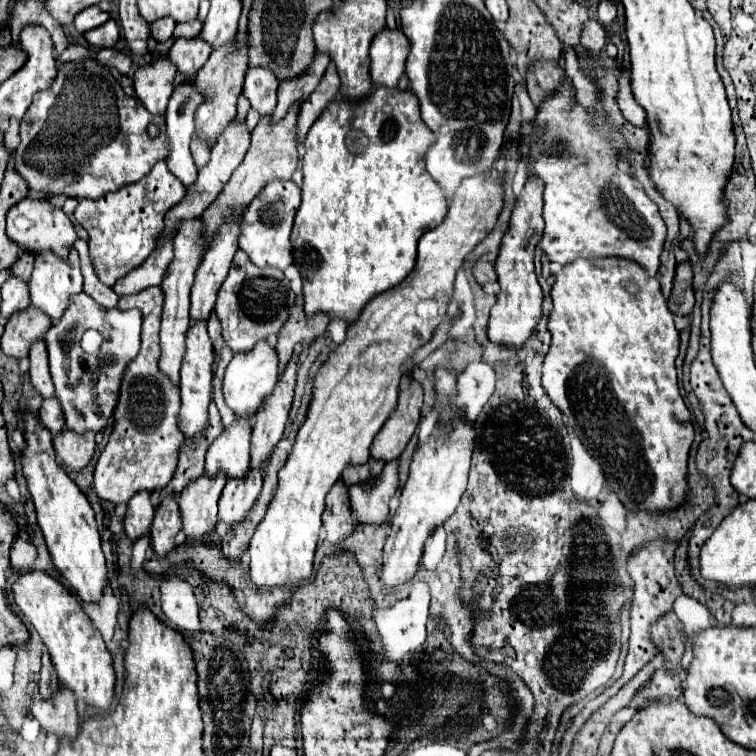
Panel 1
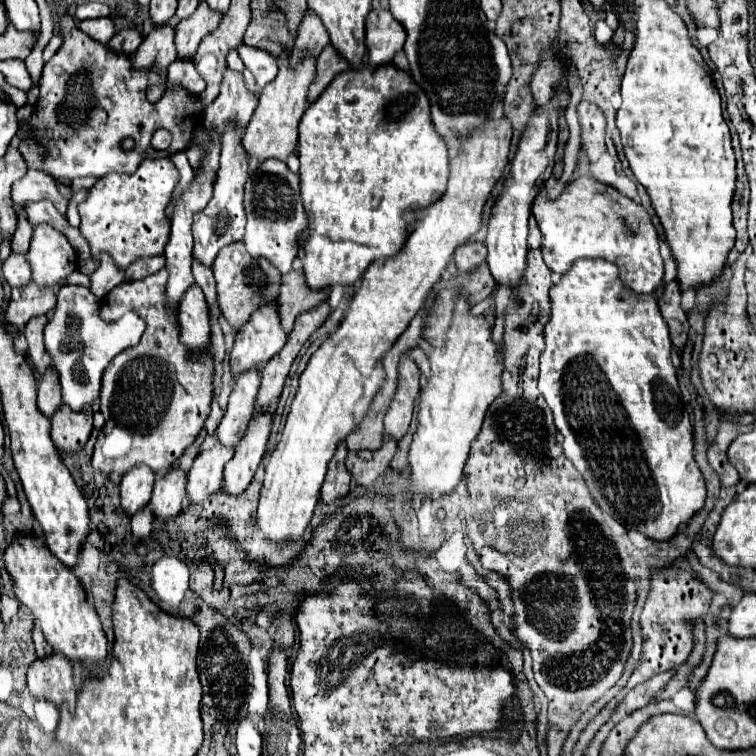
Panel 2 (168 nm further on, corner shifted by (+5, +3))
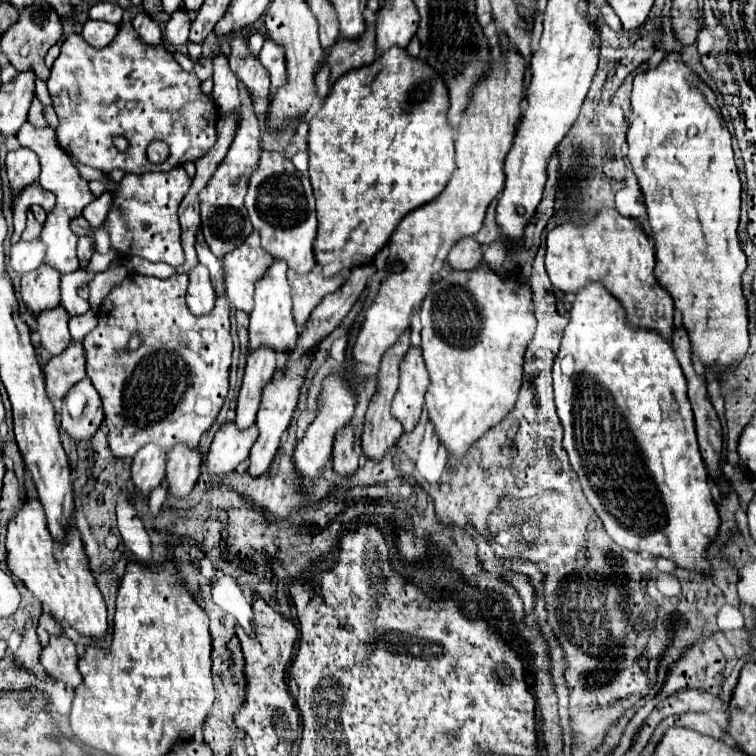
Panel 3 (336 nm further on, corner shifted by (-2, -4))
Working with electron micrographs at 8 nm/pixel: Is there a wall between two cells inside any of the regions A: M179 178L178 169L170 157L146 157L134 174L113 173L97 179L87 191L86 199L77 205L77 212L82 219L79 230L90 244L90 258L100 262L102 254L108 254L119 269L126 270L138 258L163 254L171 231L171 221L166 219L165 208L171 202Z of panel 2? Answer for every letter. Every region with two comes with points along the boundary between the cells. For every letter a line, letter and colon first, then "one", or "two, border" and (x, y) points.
A: one

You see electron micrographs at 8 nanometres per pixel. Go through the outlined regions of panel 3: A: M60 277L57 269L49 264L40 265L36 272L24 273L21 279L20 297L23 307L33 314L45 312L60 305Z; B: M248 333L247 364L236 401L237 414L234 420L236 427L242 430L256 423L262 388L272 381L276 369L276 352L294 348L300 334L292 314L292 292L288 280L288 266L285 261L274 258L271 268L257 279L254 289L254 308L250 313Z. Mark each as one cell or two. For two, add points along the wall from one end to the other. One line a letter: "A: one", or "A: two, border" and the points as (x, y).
A: one
B: two, border (248, 352), (262, 346), (270, 347), (275, 352)

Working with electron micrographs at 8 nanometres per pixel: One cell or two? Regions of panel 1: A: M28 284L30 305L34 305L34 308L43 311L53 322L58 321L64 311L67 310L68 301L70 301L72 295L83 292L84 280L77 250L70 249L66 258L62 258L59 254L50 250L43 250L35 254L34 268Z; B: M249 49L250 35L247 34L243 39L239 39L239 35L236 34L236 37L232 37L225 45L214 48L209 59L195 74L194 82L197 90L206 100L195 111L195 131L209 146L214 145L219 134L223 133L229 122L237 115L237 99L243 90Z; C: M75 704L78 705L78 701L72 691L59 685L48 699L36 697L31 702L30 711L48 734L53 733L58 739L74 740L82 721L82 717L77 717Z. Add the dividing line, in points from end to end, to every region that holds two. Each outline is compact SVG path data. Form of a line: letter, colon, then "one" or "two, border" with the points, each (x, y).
A: one
B: one
C: one

